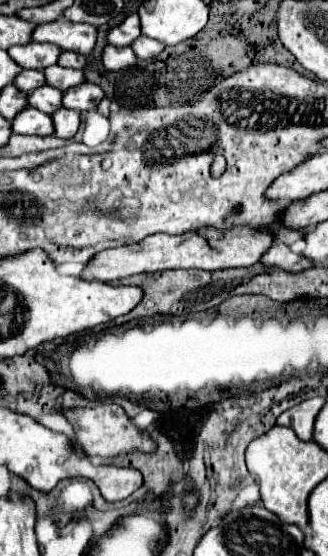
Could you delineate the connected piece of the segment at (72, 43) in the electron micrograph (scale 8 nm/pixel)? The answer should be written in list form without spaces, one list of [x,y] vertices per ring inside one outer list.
[[[60,17],[54,23],[40,23],[32,31],[32,41],[54,43],[60,49],[88,55],[96,43],[96,27],[88,23],[70,23]]]

